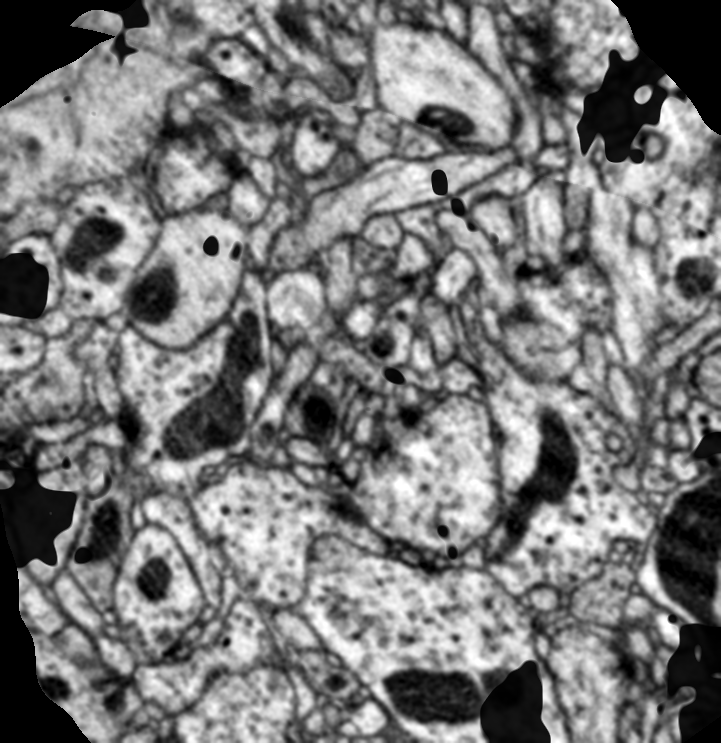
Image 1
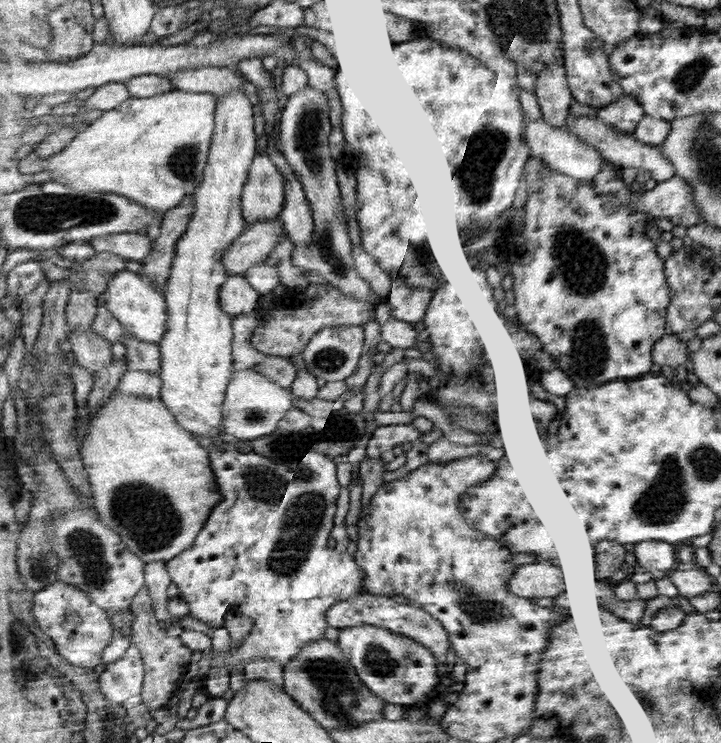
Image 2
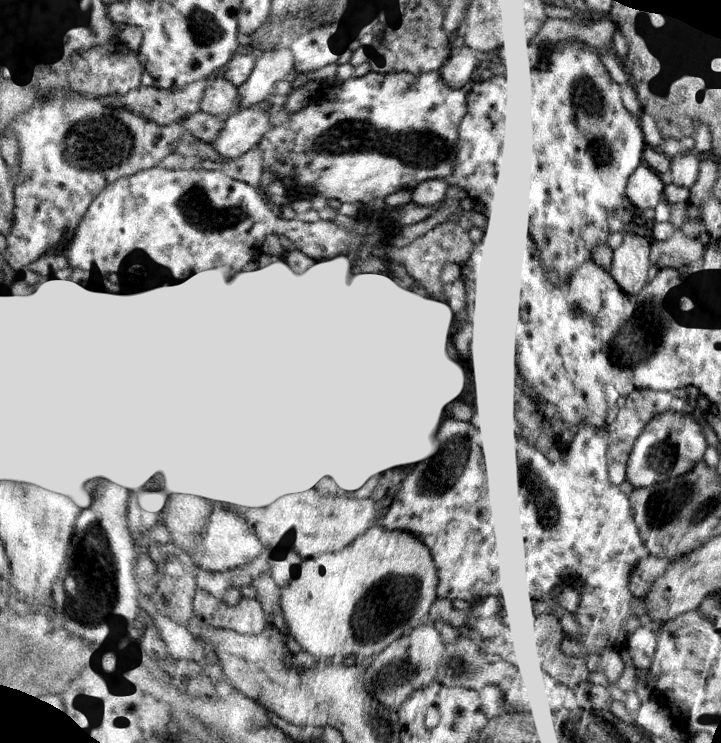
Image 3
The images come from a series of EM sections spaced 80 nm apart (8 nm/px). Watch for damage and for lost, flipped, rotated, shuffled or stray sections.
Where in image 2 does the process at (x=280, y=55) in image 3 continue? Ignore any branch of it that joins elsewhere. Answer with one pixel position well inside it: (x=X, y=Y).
(x=624, y=150)

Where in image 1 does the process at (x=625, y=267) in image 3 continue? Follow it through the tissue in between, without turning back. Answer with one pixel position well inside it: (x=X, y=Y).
(x=295, y=629)

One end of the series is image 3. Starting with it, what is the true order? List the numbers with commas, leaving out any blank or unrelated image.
3, 2, 1

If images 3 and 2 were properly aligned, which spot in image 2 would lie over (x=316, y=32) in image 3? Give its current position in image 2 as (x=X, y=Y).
(x=699, y=193)

